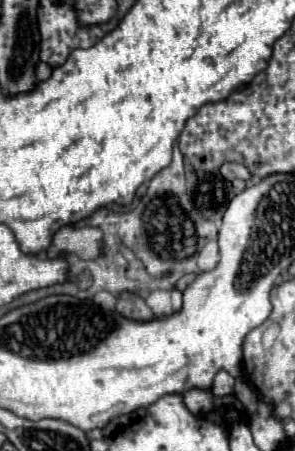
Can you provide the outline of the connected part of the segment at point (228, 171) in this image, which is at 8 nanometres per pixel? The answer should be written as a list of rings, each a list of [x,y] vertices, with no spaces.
[[[225,162],[221,166],[221,174],[225,180],[235,180],[235,178],[243,178],[243,180],[249,180],[251,174],[249,170],[243,166],[243,164],[237,164],[237,162]]]

